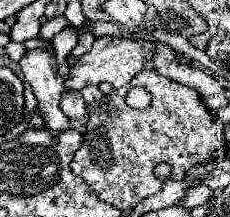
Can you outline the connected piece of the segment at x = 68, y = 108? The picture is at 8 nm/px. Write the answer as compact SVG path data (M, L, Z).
M67 91L63 93L63 99L61 99L61 111L69 117L69 119L81 119L81 117L87 117L87 109L85 109L85 101L81 97L79 91Z

